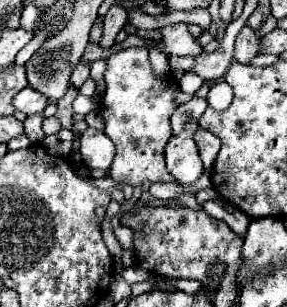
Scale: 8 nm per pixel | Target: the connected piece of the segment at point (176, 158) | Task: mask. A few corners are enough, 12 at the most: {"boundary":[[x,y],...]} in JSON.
{"boundary":[[194,97],[176,107],[166,165],[180,185],[204,171],[192,135],[206,107]]}

